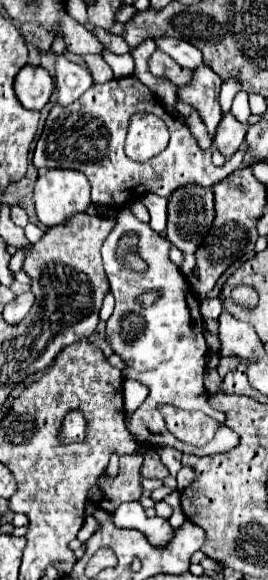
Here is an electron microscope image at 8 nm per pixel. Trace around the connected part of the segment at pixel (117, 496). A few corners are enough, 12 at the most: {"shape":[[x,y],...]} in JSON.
{"shape":[[141,454],[119,458],[117,476],[105,478],[88,497],[105,512],[139,500]]}

